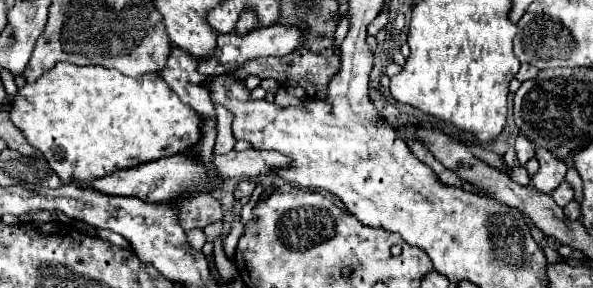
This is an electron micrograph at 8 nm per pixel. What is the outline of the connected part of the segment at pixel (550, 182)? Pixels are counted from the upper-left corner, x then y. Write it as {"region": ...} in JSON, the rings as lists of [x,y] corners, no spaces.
{"region":[[[538,149],[538,155],[536,155],[538,163],[540,163],[540,169],[538,173],[532,177],[532,185],[542,191],[542,193],[548,193],[552,195],[552,192],[564,181],[566,177],[566,163],[562,159],[554,159],[554,155],[550,155],[548,151],[540,151]]]}

